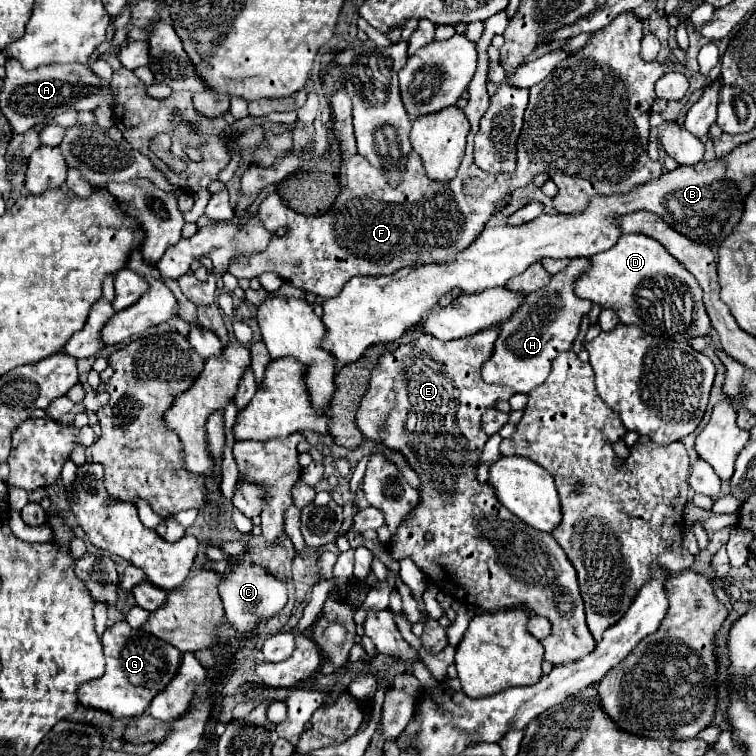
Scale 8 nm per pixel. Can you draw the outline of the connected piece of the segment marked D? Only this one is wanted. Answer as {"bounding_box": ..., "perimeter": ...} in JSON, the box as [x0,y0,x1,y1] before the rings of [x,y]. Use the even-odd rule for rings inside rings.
{"bounding_box":[575,233,713,341],"perimeter":[[[637,233],[621,235],[609,251],[597,253],[591,261],[591,271],[577,279],[575,291],[579,297],[599,303],[603,309],[617,311],[621,323],[637,325],[645,333],[655,337],[673,337],[675,341],[705,337],[713,329],[697,279],[693,279],[693,273],[689,273],[659,241]],[[685,291],[693,293],[693,301],[697,301],[697,305],[693,305],[697,317],[685,317]]]}

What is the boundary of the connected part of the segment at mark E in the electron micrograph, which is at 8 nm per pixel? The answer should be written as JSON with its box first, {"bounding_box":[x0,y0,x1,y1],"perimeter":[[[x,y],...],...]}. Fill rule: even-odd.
{"bounding_box":[357,329,595,665],"perimeter":[[[485,329],[485,333],[477,333],[477,337],[441,341],[425,333],[413,343],[399,345],[395,351],[385,353],[373,367],[369,389],[357,411],[357,425],[365,439],[381,441],[387,447],[401,451],[421,479],[421,503],[413,509],[411,519],[399,525],[397,535],[391,539],[391,557],[397,561],[411,557],[427,579],[437,583],[441,591],[449,585],[447,591],[455,599],[475,605],[481,611],[525,607],[547,617],[553,625],[553,633],[541,643],[545,647],[545,661],[557,665],[579,659],[595,649],[595,639],[585,621],[575,569],[565,557],[565,551],[557,545],[557,541],[553,541],[551,533],[541,533],[503,509],[493,489],[479,485],[477,473],[469,473],[469,469],[477,467],[487,441],[487,435],[481,431],[481,415],[485,409],[495,407],[497,399],[507,401],[513,395],[511,389],[489,385],[481,379],[481,365],[489,359],[497,335],[499,329]],[[425,533],[431,533],[433,539],[427,541]]]}

